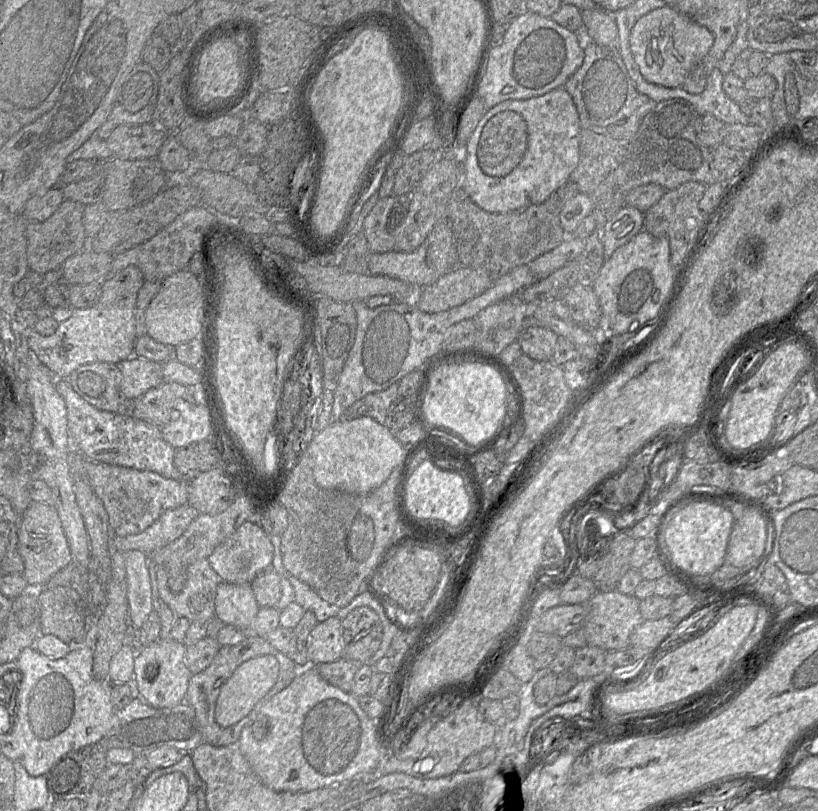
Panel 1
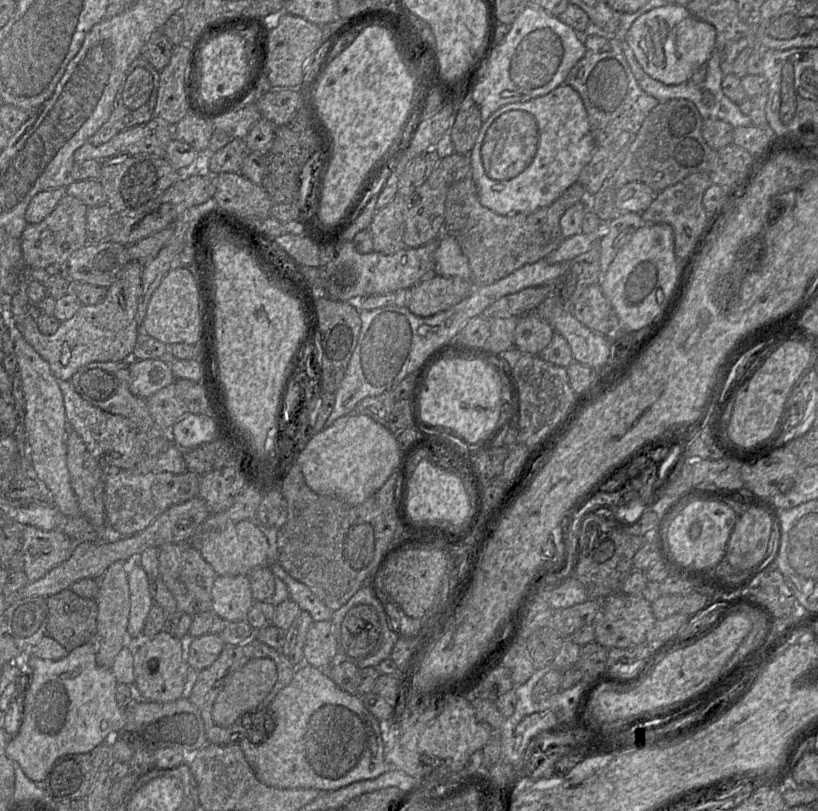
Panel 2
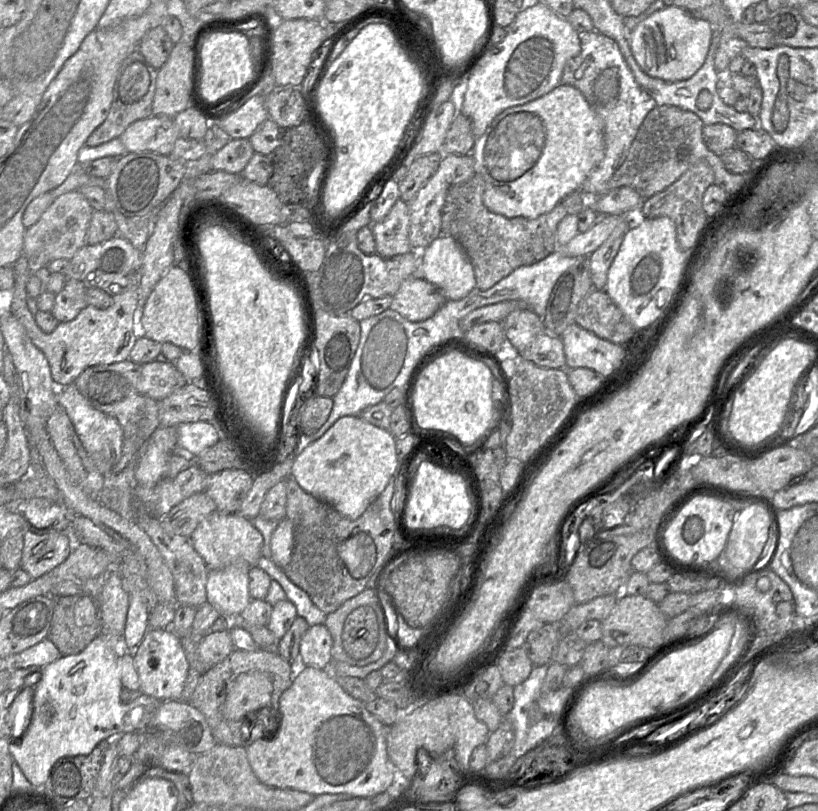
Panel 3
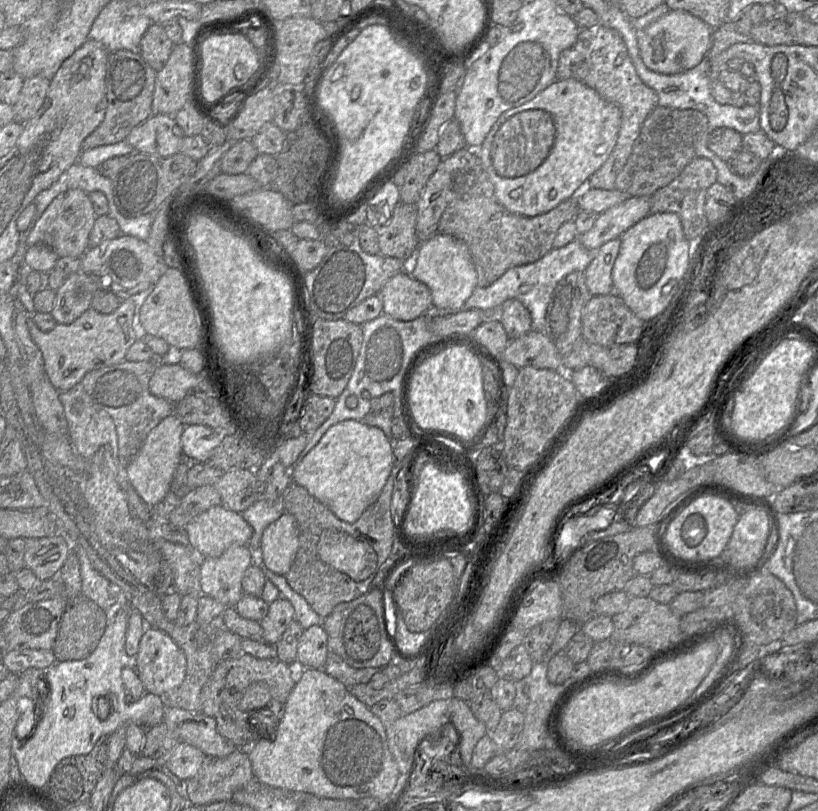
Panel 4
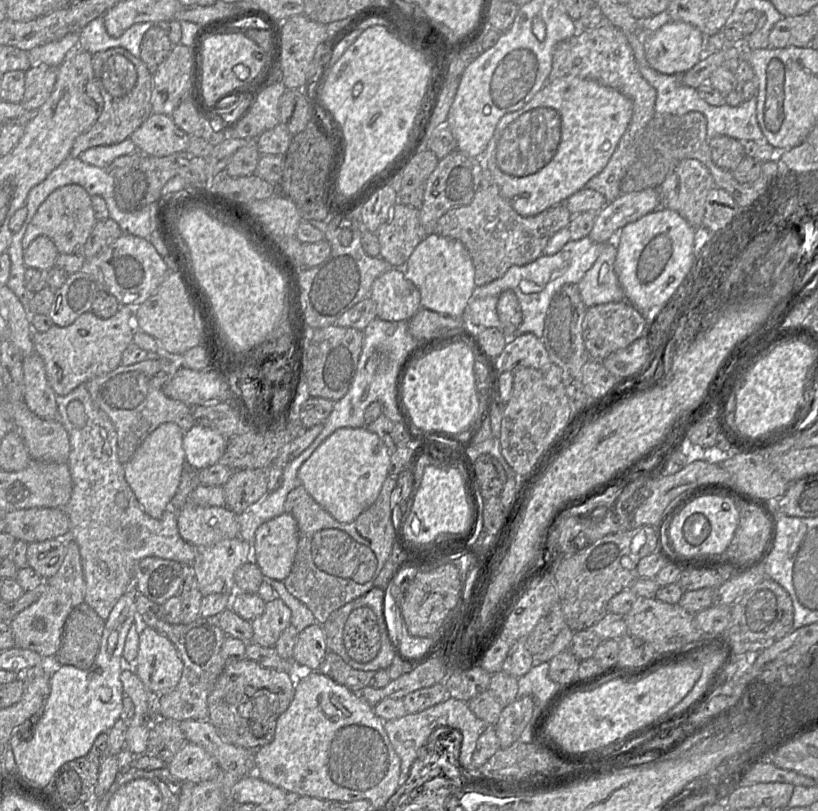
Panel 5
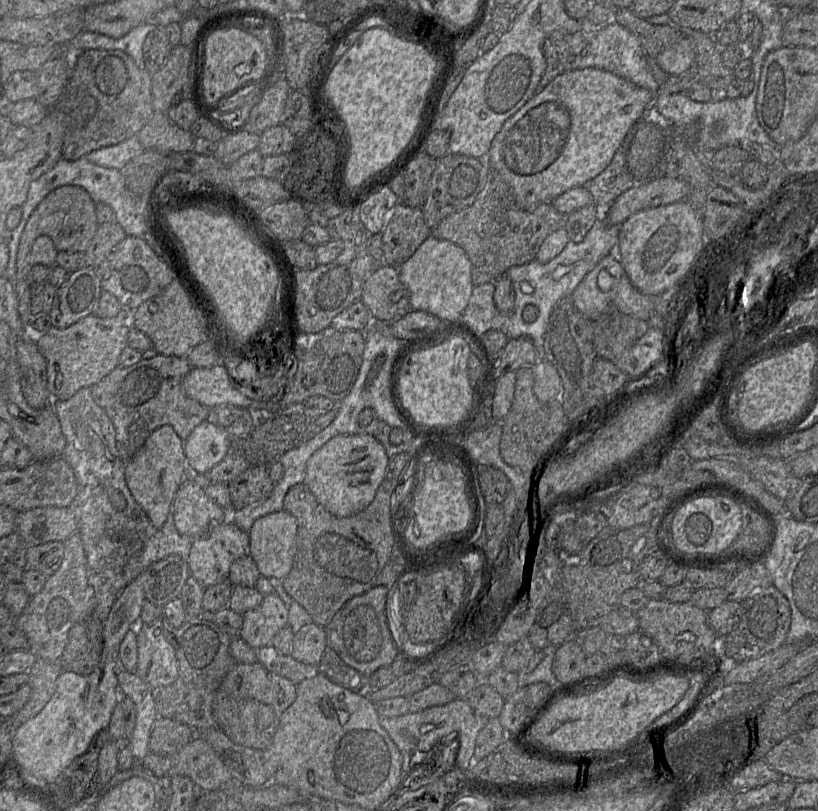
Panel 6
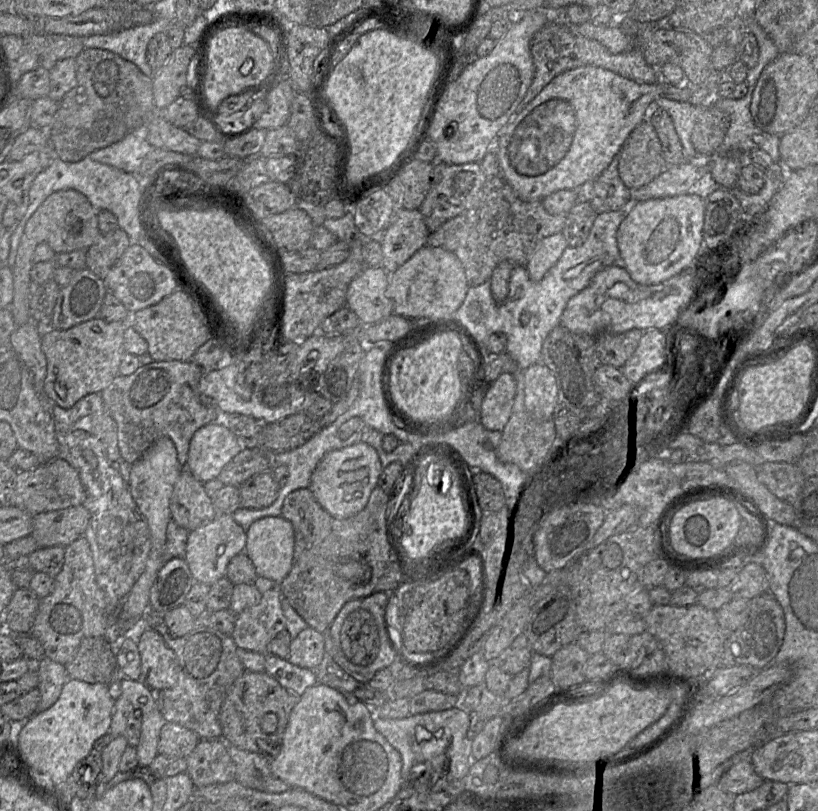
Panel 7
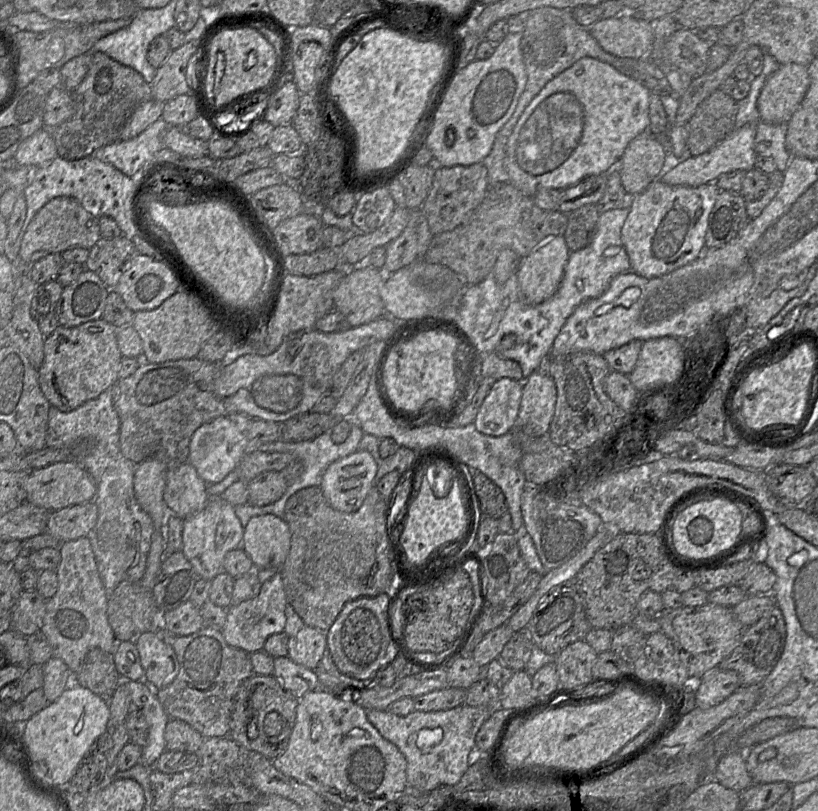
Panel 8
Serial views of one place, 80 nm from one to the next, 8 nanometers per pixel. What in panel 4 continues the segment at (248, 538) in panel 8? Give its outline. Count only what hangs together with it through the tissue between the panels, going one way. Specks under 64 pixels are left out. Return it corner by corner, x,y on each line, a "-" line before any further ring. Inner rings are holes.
284,513
264,530
260,552
267,569
285,576
298,550
298,524
294,516

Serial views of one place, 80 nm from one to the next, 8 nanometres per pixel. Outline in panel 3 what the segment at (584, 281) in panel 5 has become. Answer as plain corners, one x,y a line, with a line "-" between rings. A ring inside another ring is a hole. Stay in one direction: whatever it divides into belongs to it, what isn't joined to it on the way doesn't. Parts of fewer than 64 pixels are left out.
621,221
607,240
589,256
590,274
594,289
605,290
609,267
633,224
628,221

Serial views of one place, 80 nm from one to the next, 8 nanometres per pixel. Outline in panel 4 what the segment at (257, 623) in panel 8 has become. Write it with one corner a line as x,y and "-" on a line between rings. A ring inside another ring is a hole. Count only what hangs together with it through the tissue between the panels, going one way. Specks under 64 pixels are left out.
280,597
270,603
267,615
259,622
263,629
263,642
275,646
293,620
294,608
287,599

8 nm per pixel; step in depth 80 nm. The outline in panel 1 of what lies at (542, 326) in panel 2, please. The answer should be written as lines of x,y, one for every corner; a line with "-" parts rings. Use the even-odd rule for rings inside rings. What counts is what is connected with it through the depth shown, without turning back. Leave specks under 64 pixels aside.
532,326
518,337
522,353
535,361
549,361
554,353
558,336
544,327

